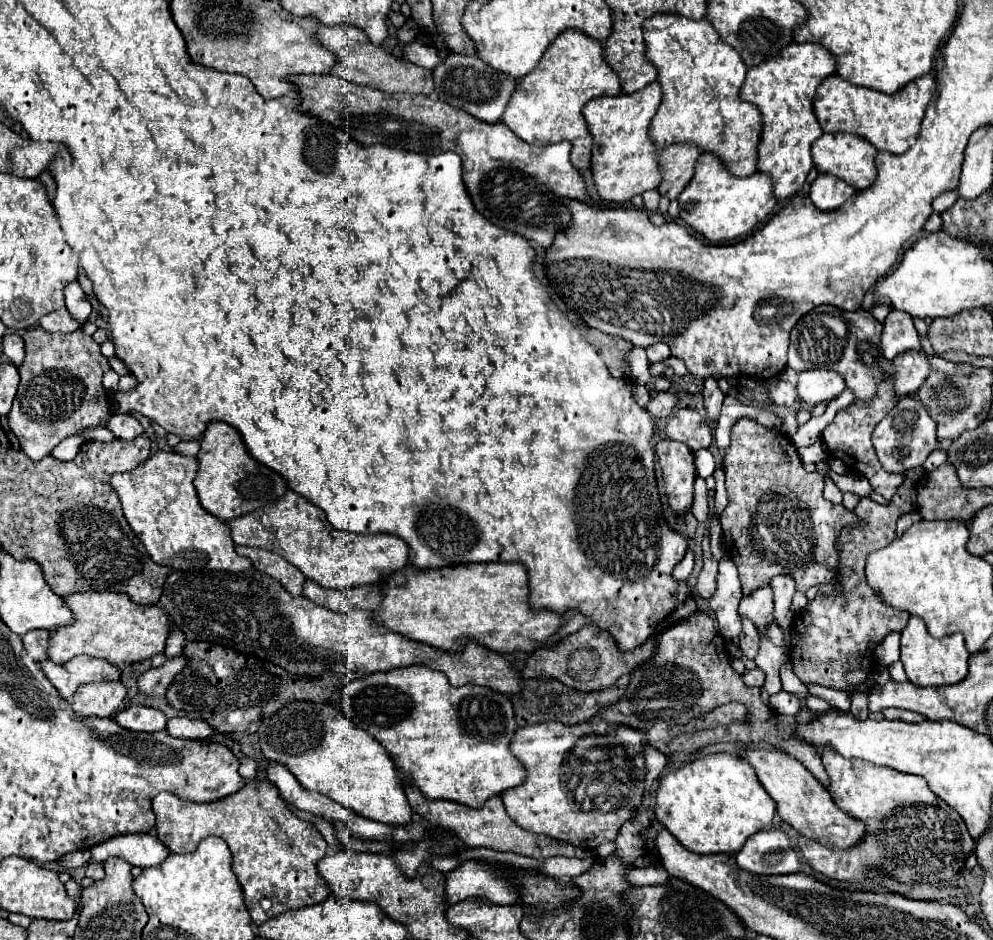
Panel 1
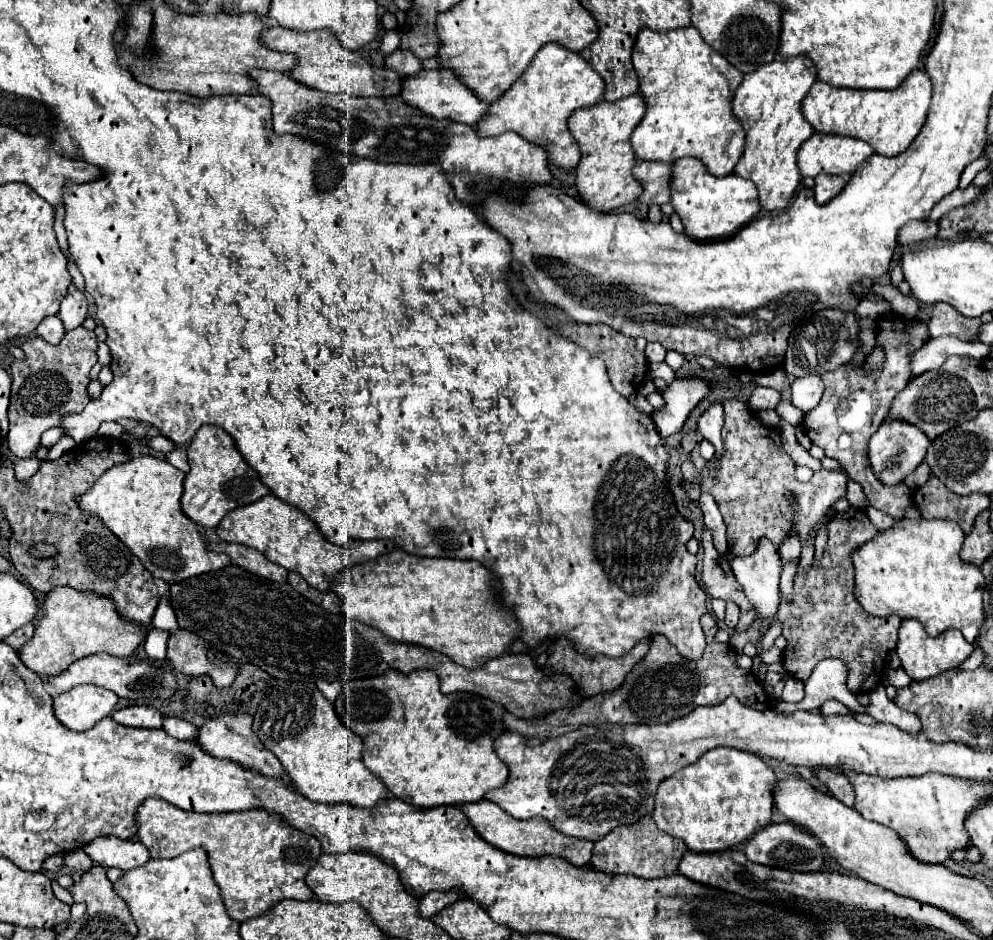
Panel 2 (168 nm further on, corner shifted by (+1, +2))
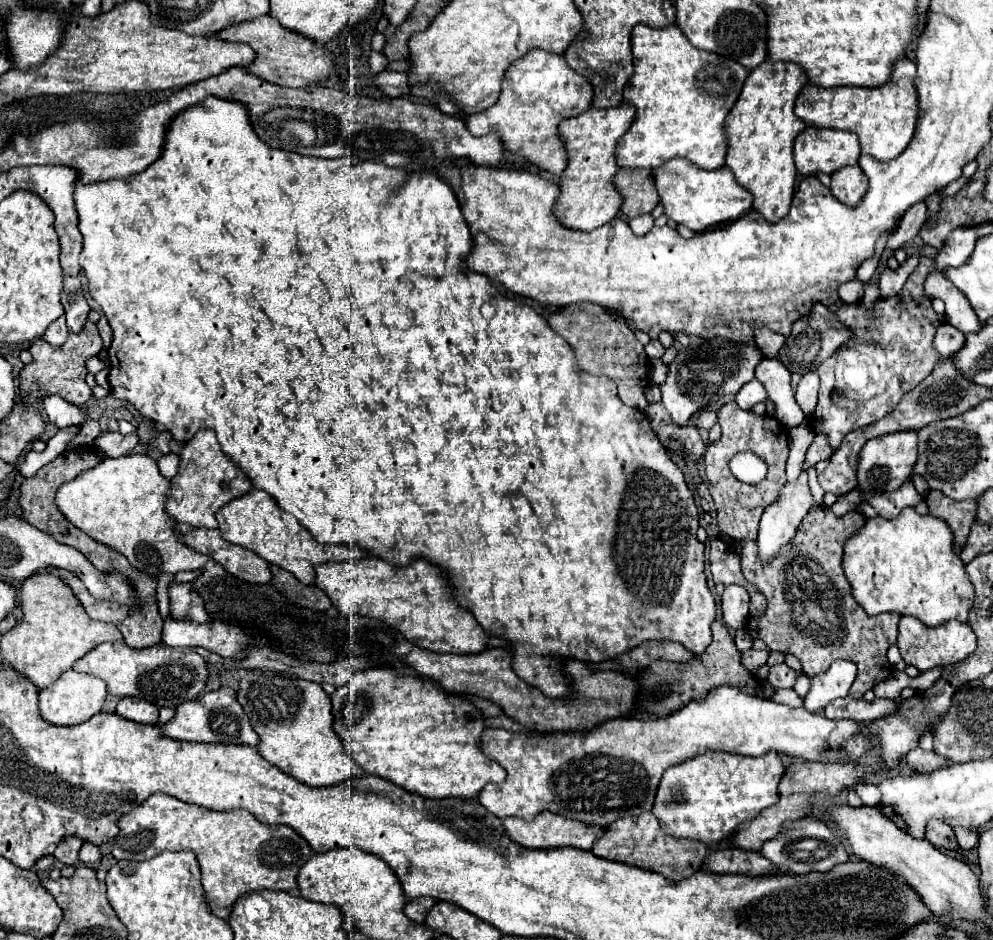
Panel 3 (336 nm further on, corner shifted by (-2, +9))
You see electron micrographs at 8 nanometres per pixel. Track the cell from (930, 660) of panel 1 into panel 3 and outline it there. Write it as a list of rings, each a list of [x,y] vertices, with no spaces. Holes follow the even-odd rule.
[[[902,616],[898,626],[898,648],[906,664],[912,664],[924,672],[936,666],[948,666],[964,660],[968,654],[976,650],[976,636],[968,624],[958,620],[950,620],[938,628],[928,628],[912,616]]]

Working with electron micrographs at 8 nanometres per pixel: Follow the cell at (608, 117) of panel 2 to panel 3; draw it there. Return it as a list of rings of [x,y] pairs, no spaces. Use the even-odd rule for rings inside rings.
[[[616,106],[616,108],[590,108],[576,118],[562,120],[558,126],[558,134],[564,142],[568,154],[568,166],[560,176],[560,194],[554,206],[554,216],[560,220],[564,228],[578,232],[592,232],[598,226],[604,226],[612,218],[616,218],[622,198],[616,192],[612,178],[618,172],[618,164],[614,158],[614,148],[620,136],[626,134],[634,120],[632,106]]]

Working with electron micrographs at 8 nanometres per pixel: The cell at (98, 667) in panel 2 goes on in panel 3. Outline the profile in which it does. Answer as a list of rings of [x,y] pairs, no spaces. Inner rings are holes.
[[[104,642],[72,668],[104,680],[108,692],[114,696],[144,698],[160,708],[176,708],[180,702],[196,698],[208,680],[208,664],[194,648],[170,648],[166,644],[136,650],[124,642]]]

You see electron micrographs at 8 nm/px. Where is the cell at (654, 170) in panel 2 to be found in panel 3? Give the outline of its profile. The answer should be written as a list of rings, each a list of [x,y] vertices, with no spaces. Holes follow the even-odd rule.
[[[622,168],[622,170],[618,170],[618,176],[614,176],[614,182],[622,196],[620,212],[626,218],[636,218],[636,216],[648,214],[658,204],[658,192],[656,192],[654,180],[650,176],[650,170]]]

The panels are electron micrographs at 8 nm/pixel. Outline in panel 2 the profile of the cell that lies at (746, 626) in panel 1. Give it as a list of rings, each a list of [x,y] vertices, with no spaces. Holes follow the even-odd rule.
[[[703,529],[701,537],[701,547],[703,547],[703,571],[701,571],[701,583],[705,585],[705,591],[713,599],[731,599],[733,603],[739,605],[741,617],[737,623],[737,631],[745,631],[753,625],[755,615],[751,603],[745,599],[741,585],[737,579],[733,579],[733,571],[729,567],[729,561],[719,555],[713,547],[713,533],[711,529]]]

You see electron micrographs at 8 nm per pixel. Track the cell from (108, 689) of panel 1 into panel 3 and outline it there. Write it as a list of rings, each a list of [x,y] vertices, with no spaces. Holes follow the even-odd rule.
[[[66,670],[62,672],[62,676],[52,682],[48,688],[40,690],[40,716],[54,724],[54,726],[74,726],[74,724],[82,724],[86,722],[92,714],[100,712],[102,704],[106,700],[106,684],[100,678],[88,676],[88,674],[80,674],[76,670]]]

